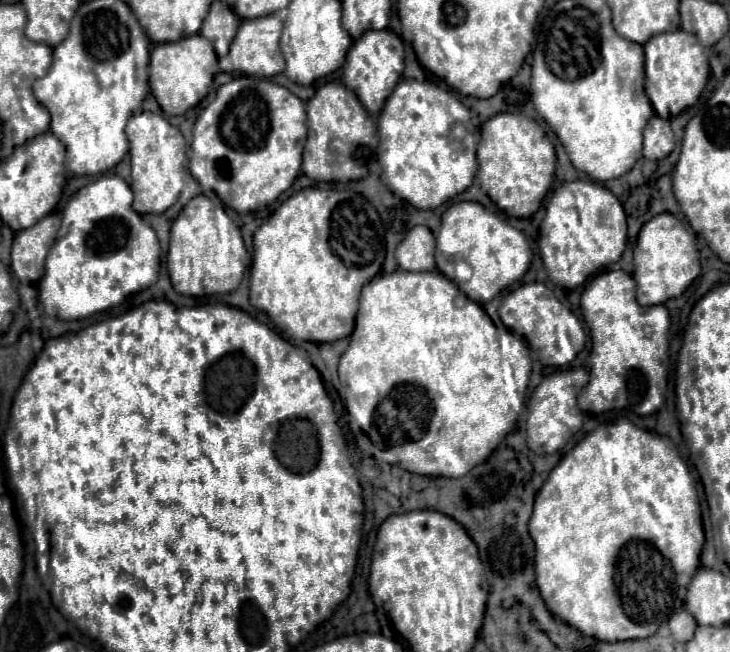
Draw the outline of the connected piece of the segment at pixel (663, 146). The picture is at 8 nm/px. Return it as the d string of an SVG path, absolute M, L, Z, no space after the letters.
M653 116L645 126L643 134L643 156L647 160L663 160L671 154L675 146L675 138L669 126L669 120Z

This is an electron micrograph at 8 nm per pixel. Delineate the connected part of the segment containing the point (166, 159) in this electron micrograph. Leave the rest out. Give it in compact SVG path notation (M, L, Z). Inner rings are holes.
M147 110L129 118L125 134L131 142L131 190L135 196L133 208L139 214L161 214L177 202L183 188L185 138L161 114Z

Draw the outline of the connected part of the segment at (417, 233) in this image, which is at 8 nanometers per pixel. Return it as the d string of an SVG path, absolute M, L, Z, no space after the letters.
M415 226L405 234L395 250L395 258L401 270L423 272L435 270L433 258L433 232L427 226Z

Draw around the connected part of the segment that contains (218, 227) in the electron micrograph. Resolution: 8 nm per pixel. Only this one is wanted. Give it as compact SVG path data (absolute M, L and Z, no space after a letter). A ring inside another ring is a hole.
M203 194L189 200L171 226L167 270L171 284L179 294L209 296L235 290L245 272L245 256L247 250L241 230L229 218L221 203Z

